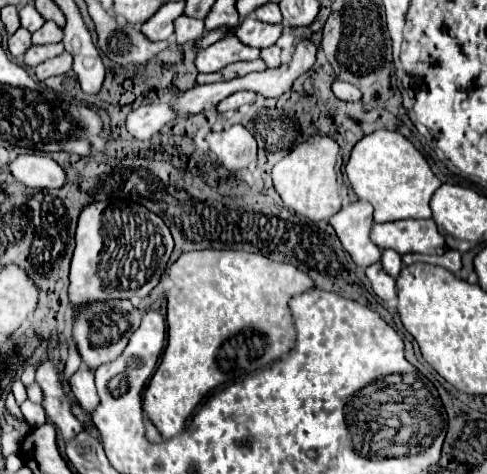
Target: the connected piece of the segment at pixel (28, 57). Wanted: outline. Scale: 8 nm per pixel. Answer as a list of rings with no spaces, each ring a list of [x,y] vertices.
[[[51,43],[51,45],[33,45],[31,49],[27,49],[25,53],[25,65],[29,67],[37,67],[39,63],[57,57],[63,51],[63,43]]]

